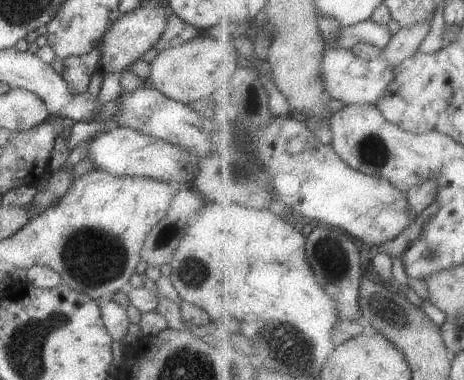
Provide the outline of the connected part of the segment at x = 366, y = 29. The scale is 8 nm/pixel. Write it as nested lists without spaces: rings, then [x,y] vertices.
[[[367,20],[353,27],[343,28],[339,46],[353,49],[357,44],[370,43],[385,52],[394,36],[388,25],[382,26],[373,20]]]

